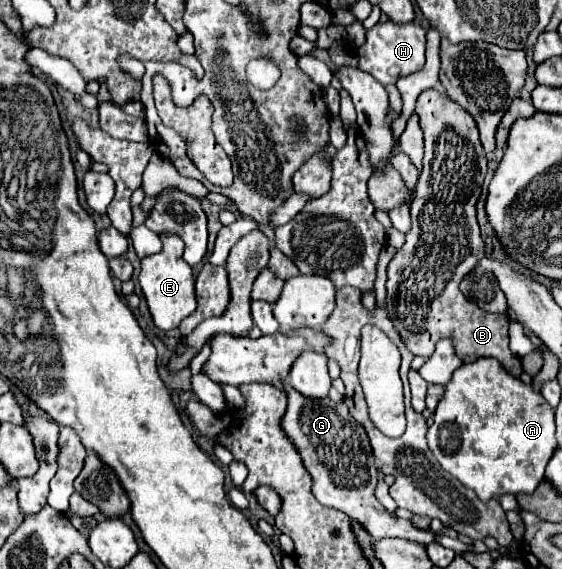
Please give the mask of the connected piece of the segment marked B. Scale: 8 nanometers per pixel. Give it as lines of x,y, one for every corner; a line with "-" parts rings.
427,89
419,95
415,111
419,115
419,125
425,139
425,157
415,185
415,195
409,205
411,231
405,235
405,245
395,253
387,267
387,315
395,323
403,343
413,355
429,357
439,339
451,337
455,333
455,349
463,363
471,363
479,357
495,357
507,373
519,377
523,373
523,367
521,359
515,359
509,349
509,317
485,313
483,309
469,303
459,291
459,283
463,281
467,271
473,271
475,265
485,257
485,245
475,217
475,203
481,195
481,185
487,171
487,157
479,141
477,125
463,107
433,89

